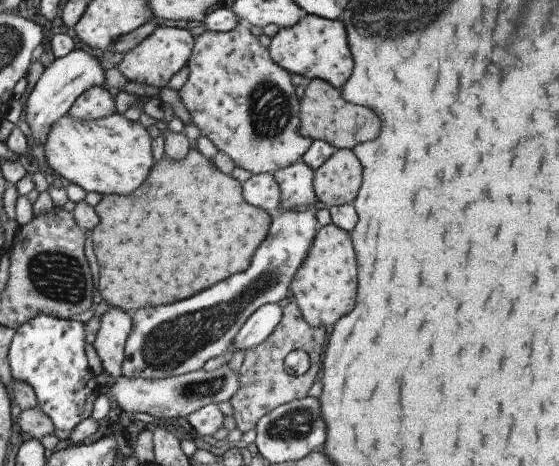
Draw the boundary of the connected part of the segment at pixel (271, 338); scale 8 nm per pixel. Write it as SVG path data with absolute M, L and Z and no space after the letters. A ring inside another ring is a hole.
M295 301L283 308L283 316L276 329L263 342L246 350L245 359L239 369L240 389L231 397L230 403L234 408L232 416L240 431L255 429L260 418L273 409L308 395L322 367L322 347L326 345L326 337L328 331L312 327L303 318ZM294 349L306 351L312 359L312 367L301 376L292 376L284 369L284 357Z

